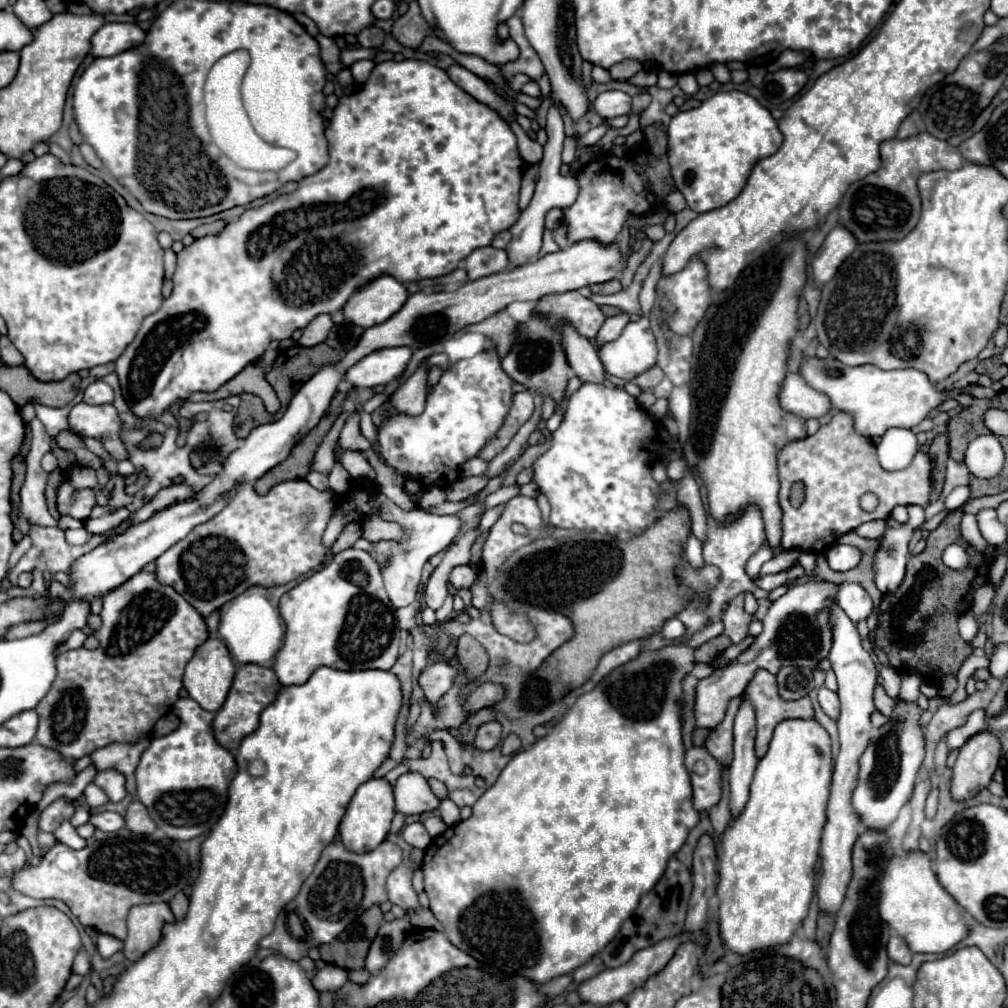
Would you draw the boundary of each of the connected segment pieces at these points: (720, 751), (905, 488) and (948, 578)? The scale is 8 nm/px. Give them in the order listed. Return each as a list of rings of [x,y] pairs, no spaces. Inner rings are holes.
[[[734,698],[730,700],[728,704],[728,710],[726,710],[726,718],[722,720],[722,724],[718,728],[714,728],[706,740],[706,750],[722,764],[730,764],[732,762],[732,722],[734,722],[734,716],[738,712],[738,706],[740,706],[740,700],[742,698]]]
[[[836,412],[832,420],[820,426],[814,436],[796,440],[784,446],[778,454],[778,472],[782,484],[780,506],[784,510],[782,548],[800,548],[818,554],[830,548],[830,544],[836,542],[842,534],[858,528],[860,524],[870,520],[886,520],[896,506],[926,506],[932,492],[930,470],[932,460],[922,450],[914,456],[906,470],[882,470],[872,438],[858,436],[858,432],[854,432],[854,418],[848,412]],[[794,482],[804,486],[804,502],[800,506],[794,506],[790,500]],[[866,492],[878,496],[878,508],[874,512],[864,512],[860,508],[860,496]]]
[[[962,508],[950,512],[944,522],[928,534],[928,548],[916,556],[910,556],[904,582],[896,588],[896,592],[884,594],[882,598],[876,646],[888,654],[888,660],[896,670],[920,670],[920,664],[934,664],[938,674],[956,674],[962,662],[972,654],[972,644],[964,642],[958,634],[958,618],[972,606],[972,592],[988,584],[988,578],[964,578],[960,572],[954,572],[942,564],[944,548],[954,542],[962,544],[962,516]]]

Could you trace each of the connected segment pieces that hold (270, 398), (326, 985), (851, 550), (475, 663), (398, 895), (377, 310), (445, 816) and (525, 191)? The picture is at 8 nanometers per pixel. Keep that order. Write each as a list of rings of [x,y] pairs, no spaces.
[[[266,352],[260,360],[248,364],[238,376],[234,376],[232,380],[228,380],[224,386],[220,386],[216,392],[200,392],[196,396],[192,396],[192,400],[222,400],[222,398],[228,398],[228,396],[234,396],[234,394],[242,394],[242,392],[248,392],[248,394],[256,394],[262,398],[266,410],[270,414],[276,414],[278,408],[280,408],[280,400],[276,398],[272,386],[266,382],[264,374],[266,370],[272,366],[272,358],[274,354],[272,352]]]
[[[326,964],[314,978],[312,978],[312,984],[318,992],[336,992],[342,988],[342,984],[346,984],[348,980],[348,972],[338,968],[338,966],[332,966],[332,964]]]
[[[838,544],[834,548],[830,548],[826,560],[830,564],[832,570],[838,570],[838,572],[846,572],[846,570],[852,570],[860,564],[864,552],[856,546],[848,546],[848,544]]]
[[[464,634],[460,640],[458,640],[458,648],[456,648],[456,654],[460,658],[460,666],[464,672],[468,672],[470,676],[476,676],[480,672],[486,670],[488,666],[488,656],[486,656],[486,650],[482,648],[482,644],[478,644],[472,636]]]
[[[414,848],[410,858],[404,860],[390,876],[388,876],[388,898],[392,904],[400,906],[406,912],[420,912],[422,906],[418,902],[418,894],[414,892],[410,878],[412,878],[412,870],[414,870],[414,862],[422,860],[422,850]]]
[[[380,276],[366,288],[356,292],[344,306],[346,322],[362,328],[372,328],[394,316],[408,300],[408,290],[404,284],[392,276]]]
[[[444,799],[440,802],[439,811],[441,818],[448,825],[452,826],[453,824],[461,821],[460,818],[460,808],[459,808],[459,817],[457,817],[457,811],[455,809],[455,804],[449,800]]]
[[[536,164],[524,172],[522,190],[520,190],[520,210],[526,210],[526,206],[532,200],[532,194],[534,194],[534,176],[536,176]]]

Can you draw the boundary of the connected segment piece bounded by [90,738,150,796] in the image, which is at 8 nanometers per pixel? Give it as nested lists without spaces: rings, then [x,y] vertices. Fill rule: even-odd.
[[[142,738],[138,744],[110,744],[104,748],[98,748],[90,754],[92,758],[92,766],[102,772],[102,770],[118,770],[120,774],[124,774],[126,778],[126,792],[128,794],[136,794],[136,780],[134,780],[134,772],[138,766],[138,760],[142,756],[142,752],[148,748],[150,738]]]

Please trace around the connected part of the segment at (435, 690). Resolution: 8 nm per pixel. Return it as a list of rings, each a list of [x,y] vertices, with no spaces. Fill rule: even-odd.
[[[438,662],[430,664],[422,676],[420,676],[420,686],[424,688],[424,696],[436,704],[442,694],[446,694],[454,686],[454,678],[458,676],[458,668],[448,664],[448,662]]]

